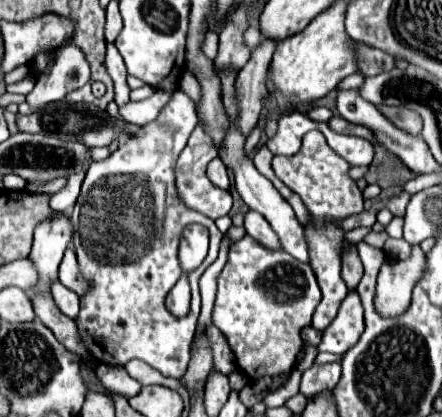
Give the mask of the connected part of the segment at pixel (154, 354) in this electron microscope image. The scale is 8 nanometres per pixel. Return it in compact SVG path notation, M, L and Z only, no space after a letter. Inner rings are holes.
M177 90L171 96L171 100L165 104L165 108L159 112L159 116L153 122L145 124L137 136L129 138L123 146L119 146L107 160L91 162L87 176L83 180L79 200L71 214L73 242L77 250L79 270L95 286L81 298L81 312L77 318L77 326L93 358L103 364L123 366L129 360L139 358L149 366L153 366L155 370L159 370L163 376L181 378L191 360L189 352L191 352L191 342L195 336L195 326L197 326L199 308L201 308L199 278L205 272L205 268L217 258L219 244L223 238L223 234L219 232L213 220L185 208L177 200L173 166L195 126L197 126L195 102L185 92ZM189 224L205 226L211 236L211 246L203 264L187 274L187 280L191 284L191 312L185 318L175 318L165 308L165 296L183 274L177 252L179 252L181 232Z

